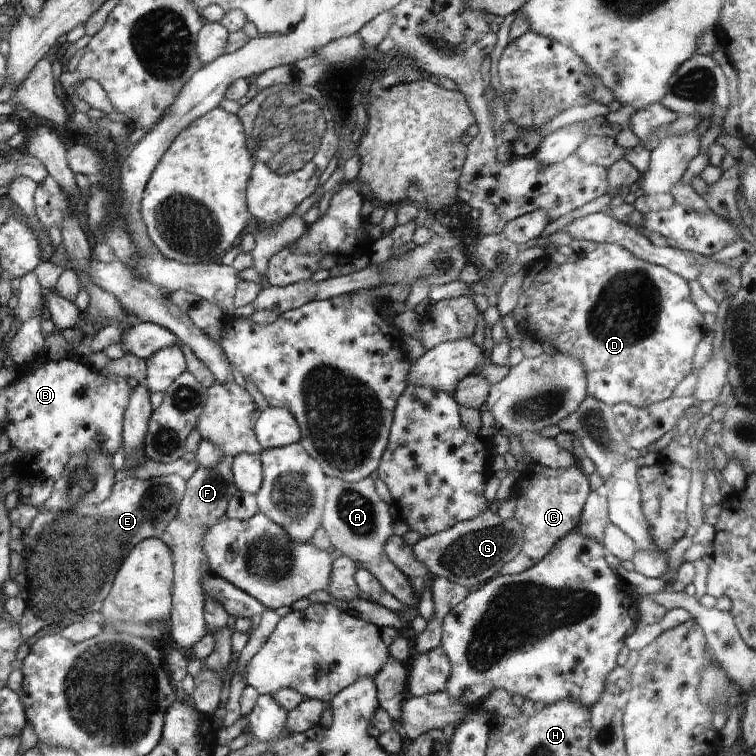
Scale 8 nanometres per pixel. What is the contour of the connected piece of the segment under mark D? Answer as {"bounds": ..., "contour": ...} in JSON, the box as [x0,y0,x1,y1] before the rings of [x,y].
{"bounds":[512,243,707,408],"contour":[[[598,243],[593,252],[580,254],[576,262],[566,261],[564,264],[558,264],[549,259],[548,256],[542,256],[537,261],[530,263],[525,270],[525,278],[519,290],[517,307],[513,309],[512,316],[519,324],[523,334],[534,336],[541,343],[552,344],[561,353],[574,355],[581,359],[581,363],[585,366],[587,372],[587,393],[592,398],[610,406],[616,403],[628,403],[642,408],[674,396],[672,391],[676,388],[676,385],[684,376],[693,371],[692,358],[694,358],[696,346],[701,340],[705,339],[707,333],[703,319],[704,314],[690,299],[690,288],[685,278],[670,272],[666,267],[646,262],[644,259],[630,254],[630,251],[627,251],[624,247],[612,243]]]}

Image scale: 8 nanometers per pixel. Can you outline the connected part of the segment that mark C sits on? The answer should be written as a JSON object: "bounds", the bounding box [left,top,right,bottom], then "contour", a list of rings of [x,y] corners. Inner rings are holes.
{"bounds":[501,460,591,575],"contour":[[[532,460],[521,471],[511,497],[515,500],[514,518],[521,524],[523,540],[519,553],[501,568],[502,575],[517,575],[544,558],[568,533],[576,530],[591,488],[580,465],[551,469]]]}

